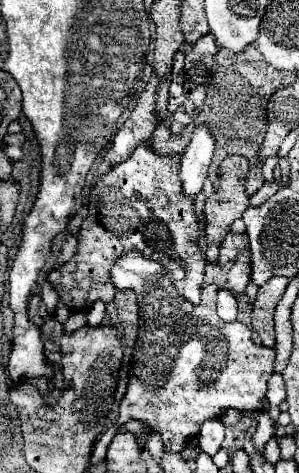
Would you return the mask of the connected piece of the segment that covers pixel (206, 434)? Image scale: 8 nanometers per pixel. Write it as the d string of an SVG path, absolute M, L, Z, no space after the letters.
M208 419L202 423L202 429L200 429L200 449L204 453L208 453L210 457L214 457L218 453L218 449L222 447L222 441L224 441L224 425L220 419Z

